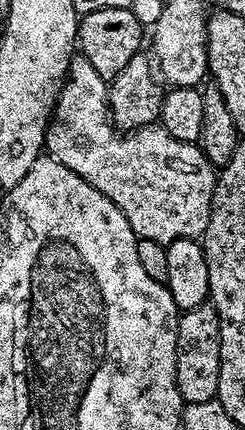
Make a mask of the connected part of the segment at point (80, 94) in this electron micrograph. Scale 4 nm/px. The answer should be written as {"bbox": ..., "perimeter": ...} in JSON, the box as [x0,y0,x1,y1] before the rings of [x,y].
{"bbox":[46,55,216,245],"perimeter":[[[76,55],[55,106],[47,121],[46,155],[53,157],[61,166],[69,166],[73,174],[85,178],[89,186],[101,190],[129,218],[129,226],[140,240],[151,239],[157,244],[169,245],[174,240],[194,240],[202,237],[208,216],[211,213],[211,195],[215,192],[216,169],[198,143],[178,140],[158,123],[152,122],[143,128],[120,130],[111,122],[107,111],[108,81],[82,56]]]}

